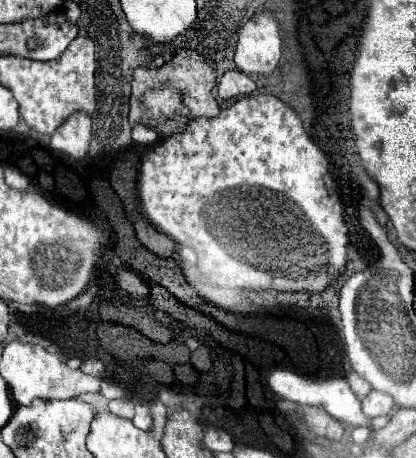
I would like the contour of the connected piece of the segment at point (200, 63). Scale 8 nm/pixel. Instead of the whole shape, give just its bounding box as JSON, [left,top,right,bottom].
[130,49,220,127]

